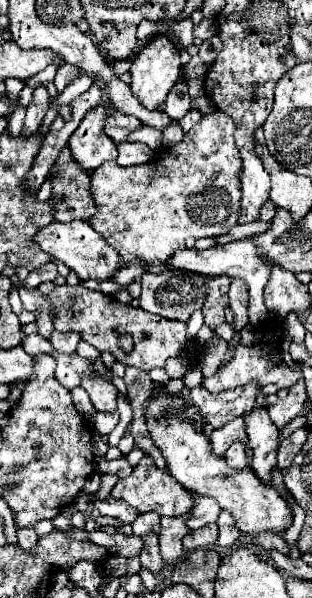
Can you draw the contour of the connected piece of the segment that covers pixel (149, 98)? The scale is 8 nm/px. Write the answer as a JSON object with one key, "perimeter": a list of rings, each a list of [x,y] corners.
{"perimeter":[[[159,35],[149,45],[145,45],[141,49],[141,53],[137,55],[137,59],[133,61],[133,65],[129,69],[129,73],[131,73],[129,87],[131,87],[133,95],[141,101],[141,105],[145,105],[145,109],[155,111],[161,103],[165,103],[167,93],[171,91],[171,87],[175,85],[175,81],[179,77],[179,69],[181,69],[179,51],[173,47],[169,37]]]}

